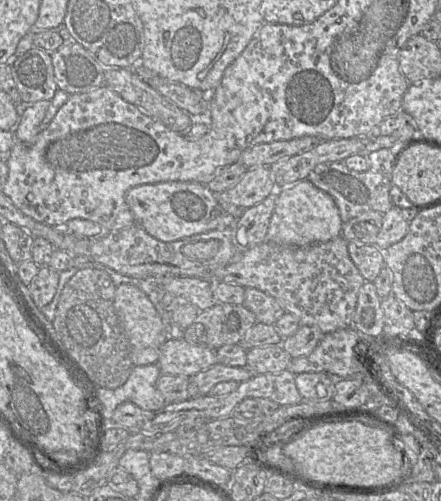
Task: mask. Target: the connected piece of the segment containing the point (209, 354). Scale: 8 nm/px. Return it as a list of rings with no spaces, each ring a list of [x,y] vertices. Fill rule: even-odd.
[[[184,338],[167,339],[156,364],[161,374],[191,377],[217,363],[216,350],[191,344]]]

